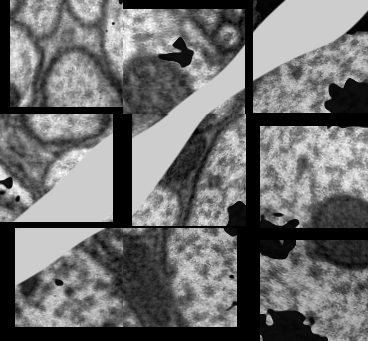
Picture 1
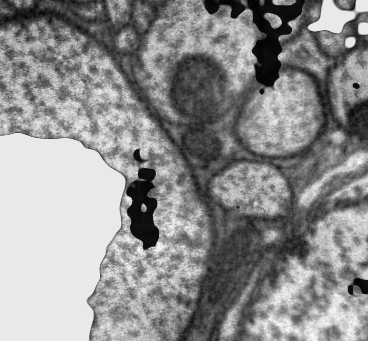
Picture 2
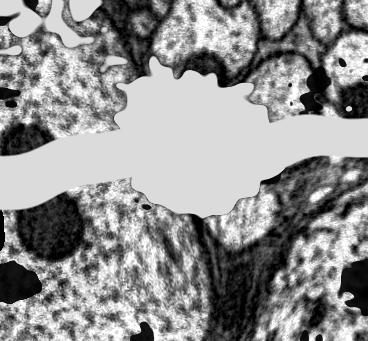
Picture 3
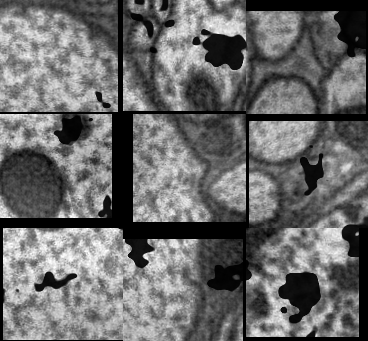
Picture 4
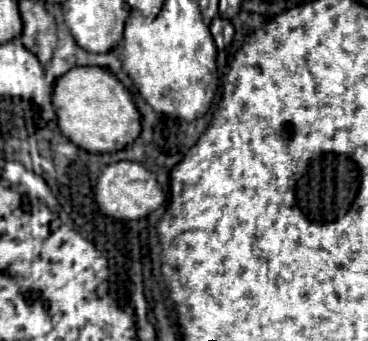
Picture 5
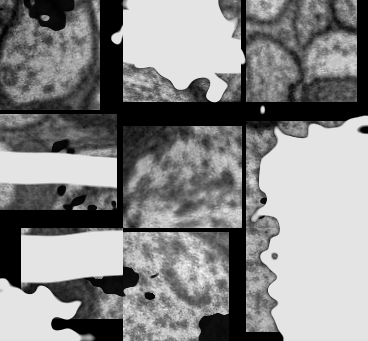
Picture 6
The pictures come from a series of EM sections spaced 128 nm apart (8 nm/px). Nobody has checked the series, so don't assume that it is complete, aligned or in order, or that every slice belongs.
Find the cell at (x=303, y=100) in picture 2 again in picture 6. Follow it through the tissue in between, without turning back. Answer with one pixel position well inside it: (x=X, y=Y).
(x=257, y=87)

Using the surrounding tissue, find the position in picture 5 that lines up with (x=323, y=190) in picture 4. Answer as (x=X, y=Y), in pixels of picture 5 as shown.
(x=52, y=184)

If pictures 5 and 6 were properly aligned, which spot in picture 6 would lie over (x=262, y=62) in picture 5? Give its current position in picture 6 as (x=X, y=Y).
(x=214, y=280)

